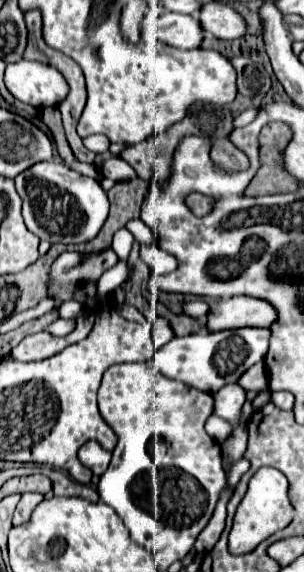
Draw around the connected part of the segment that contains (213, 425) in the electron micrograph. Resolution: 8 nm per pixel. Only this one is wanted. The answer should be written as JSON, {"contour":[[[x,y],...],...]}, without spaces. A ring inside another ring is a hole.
{"contour":[[[210,417],[210,419],[208,419],[208,423],[206,423],[206,429],[208,429],[208,433],[210,433],[216,441],[224,439],[224,435],[228,433],[226,421],[222,421],[222,419],[218,419],[218,417]]]}

